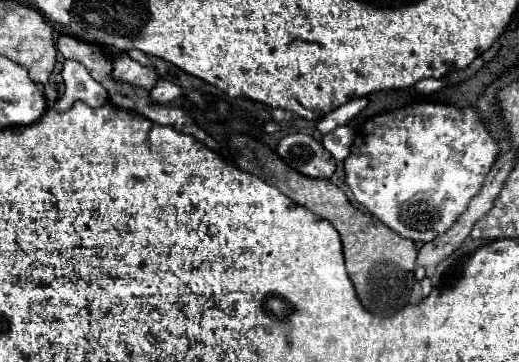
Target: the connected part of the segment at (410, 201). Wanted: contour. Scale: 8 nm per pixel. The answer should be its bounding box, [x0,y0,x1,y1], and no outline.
[344,101,498,243]

